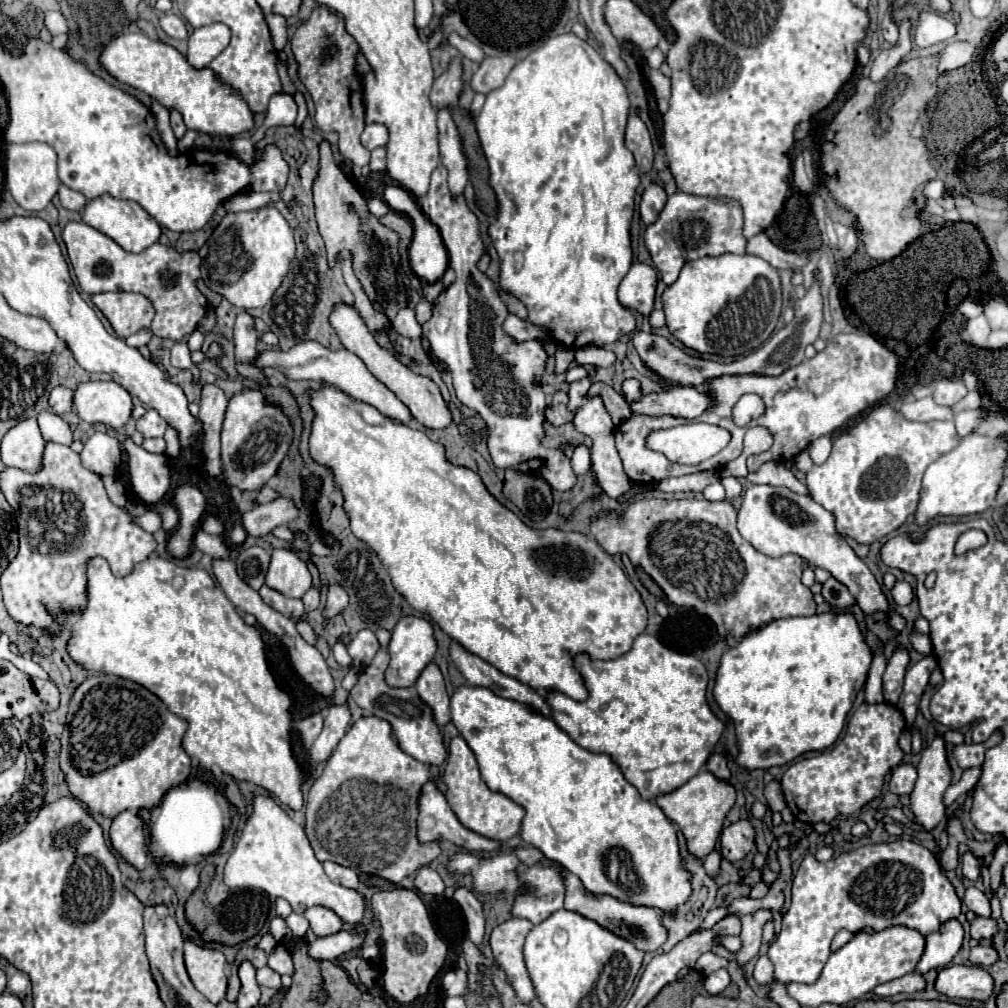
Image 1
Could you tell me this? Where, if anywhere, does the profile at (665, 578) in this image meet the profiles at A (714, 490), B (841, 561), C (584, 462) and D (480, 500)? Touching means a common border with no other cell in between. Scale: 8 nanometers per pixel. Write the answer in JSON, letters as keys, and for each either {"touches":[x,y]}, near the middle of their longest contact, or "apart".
{"A":{"touches":[711,500]},"B":{"touches":[759,550]},"C":"apart","D":{"touches":[600,545]}}

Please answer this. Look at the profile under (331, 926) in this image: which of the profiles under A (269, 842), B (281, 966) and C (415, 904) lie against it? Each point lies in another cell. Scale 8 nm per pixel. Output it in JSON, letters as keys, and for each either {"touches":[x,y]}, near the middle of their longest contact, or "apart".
{"A":{"touches":[327,908]},"B":"apart","C":"apart"}

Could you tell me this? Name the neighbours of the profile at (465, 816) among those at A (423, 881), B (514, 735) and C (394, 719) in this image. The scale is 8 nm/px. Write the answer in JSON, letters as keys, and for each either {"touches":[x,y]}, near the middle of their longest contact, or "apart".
{"A":"apart","B":{"touches":[488,786]},"C":{"touches":[446,754]}}

